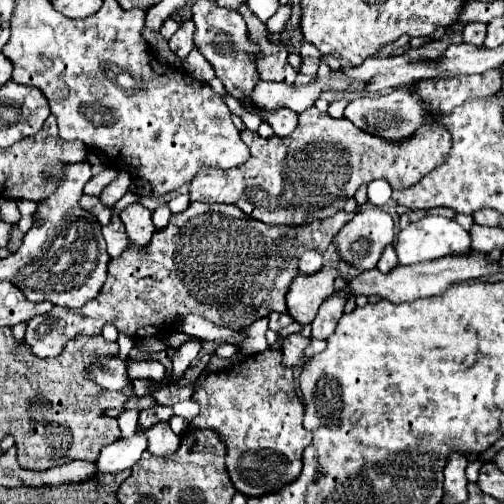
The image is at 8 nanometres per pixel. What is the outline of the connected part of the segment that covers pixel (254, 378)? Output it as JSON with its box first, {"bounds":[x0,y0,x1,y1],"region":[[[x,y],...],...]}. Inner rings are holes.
{"bounds":[189,349,313,497],"region":[[[267,349],[263,353],[243,357],[239,363],[233,363],[231,367],[205,377],[205,381],[197,387],[191,399],[199,403],[201,407],[197,419],[189,421],[191,431],[211,429],[219,435],[219,439],[225,441],[227,473],[239,493],[247,497],[259,497],[259,495],[277,491],[283,485],[297,479],[303,467],[303,461],[301,461],[303,449],[311,441],[313,435],[303,429],[303,423],[301,423],[303,421],[303,403],[295,393],[293,371],[285,369],[281,363],[281,351]]]}

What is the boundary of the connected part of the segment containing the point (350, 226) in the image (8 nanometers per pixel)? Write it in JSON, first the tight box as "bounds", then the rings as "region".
{"bounds":[333,207,393,271],"region":[[[361,207],[335,235],[333,243],[337,245],[341,259],[349,265],[361,271],[373,269],[385,245],[393,243],[393,219],[379,207]]]}

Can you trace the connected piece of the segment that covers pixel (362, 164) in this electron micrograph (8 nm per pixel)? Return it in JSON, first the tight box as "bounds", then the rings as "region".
{"bounds":[189,107,451,225],"region":[[[309,107],[301,113],[297,129],[287,137],[269,137],[263,139],[251,131],[241,131],[241,139],[247,143],[251,157],[241,165],[229,171],[215,167],[201,167],[193,177],[189,187],[189,199],[199,203],[229,203],[237,205],[245,215],[269,223],[269,225],[301,225],[317,219],[325,219],[343,209],[345,201],[355,195],[361,185],[371,183],[373,179],[385,179],[391,189],[407,189],[415,185],[425,173],[435,169],[449,155],[451,135],[445,127],[437,123],[423,125],[417,135],[403,143],[391,143],[381,137],[369,135],[359,127],[351,125],[349,119],[333,119],[317,107]]]}

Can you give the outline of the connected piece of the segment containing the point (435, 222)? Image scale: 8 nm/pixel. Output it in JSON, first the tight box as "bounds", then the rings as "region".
{"bounds":[395,215,471,265],"region":[[[425,215],[417,223],[411,223],[407,229],[399,231],[397,241],[395,241],[395,253],[397,253],[399,265],[415,265],[429,259],[469,253],[471,251],[469,245],[471,245],[471,237],[459,223],[455,223],[453,219],[439,217],[439,215]]]}

